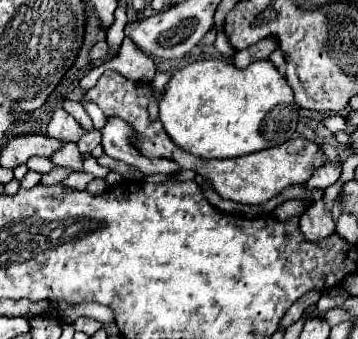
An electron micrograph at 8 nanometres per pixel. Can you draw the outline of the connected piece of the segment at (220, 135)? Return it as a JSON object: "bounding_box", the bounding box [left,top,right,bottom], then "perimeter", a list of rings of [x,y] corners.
{"bounding_box":[160,59,298,159],"perimeter":[[[198,59],[172,75],[160,101],[160,121],[178,147],[202,159],[226,159],[242,157],[272,145],[276,147],[292,139],[298,125],[298,107],[294,105],[292,87],[268,59],[254,61],[244,69],[234,67],[228,59]]]}

